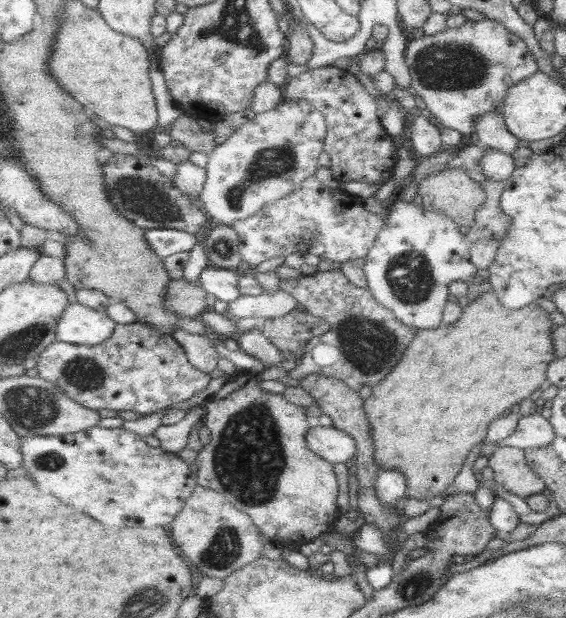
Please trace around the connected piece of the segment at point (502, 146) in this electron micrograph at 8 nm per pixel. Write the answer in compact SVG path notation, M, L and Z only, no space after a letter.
M500 110L490 111L480 118L476 134L481 143L509 155L520 148L521 140L508 128L507 120Z

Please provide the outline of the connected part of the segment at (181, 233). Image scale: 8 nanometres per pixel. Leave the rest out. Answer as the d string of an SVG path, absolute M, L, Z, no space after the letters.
M149 229L148 239L150 244L153 245L154 252L157 252L162 257L174 256L178 252L192 252L196 248L196 244L198 244L196 234L182 229Z

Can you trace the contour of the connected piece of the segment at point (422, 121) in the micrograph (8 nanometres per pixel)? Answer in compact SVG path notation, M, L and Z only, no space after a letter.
M427 112L414 118L408 130L411 132L416 156L419 159L437 155L446 149L442 126Z

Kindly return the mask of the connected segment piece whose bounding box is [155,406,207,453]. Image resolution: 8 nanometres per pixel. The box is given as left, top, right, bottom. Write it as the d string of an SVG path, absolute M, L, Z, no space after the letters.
M207 406L198 407L189 411L188 418L175 425L161 426L155 436L161 441L161 448L168 449L170 452L182 452L188 446L190 434L195 429L196 422L204 420L207 414Z

